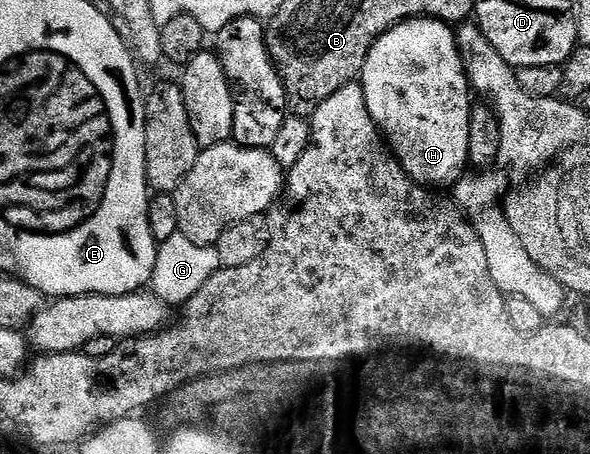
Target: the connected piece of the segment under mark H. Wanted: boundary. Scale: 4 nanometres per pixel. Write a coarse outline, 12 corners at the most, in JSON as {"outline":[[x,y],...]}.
{"outline":[[401,21],[359,83],[422,188],[456,185],[475,104],[454,29]]}

